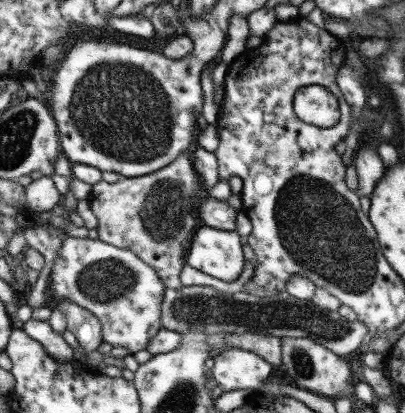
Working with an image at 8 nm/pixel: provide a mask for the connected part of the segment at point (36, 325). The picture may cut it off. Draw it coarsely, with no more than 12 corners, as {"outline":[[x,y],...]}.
{"outline":[[30,318],[21,329],[57,362],[73,358],[71,347],[48,321]]}

